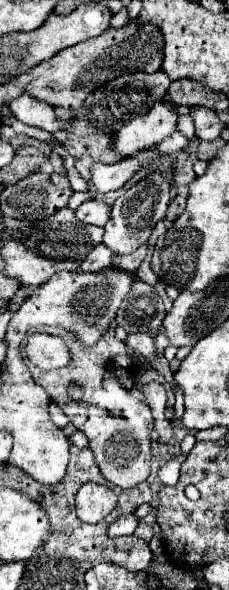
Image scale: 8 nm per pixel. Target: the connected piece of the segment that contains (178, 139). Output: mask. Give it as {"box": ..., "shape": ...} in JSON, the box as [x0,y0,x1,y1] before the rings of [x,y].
{"box":[156,130,188,156],"shape":[[[176,130],[172,136],[168,136],[166,140],[162,140],[156,148],[160,150],[162,156],[170,156],[170,154],[176,154],[182,148],[186,148],[186,144],[188,144],[188,138]]]}

